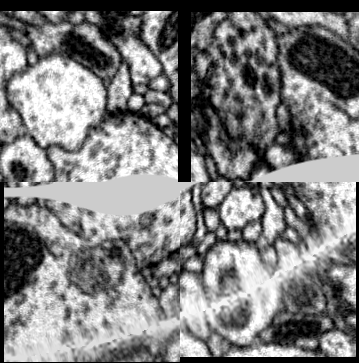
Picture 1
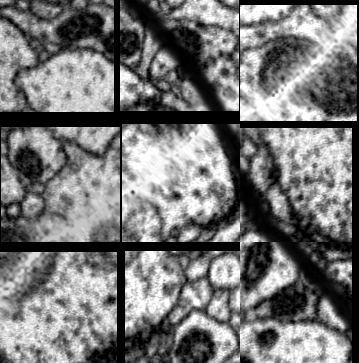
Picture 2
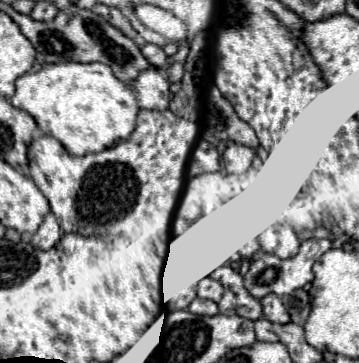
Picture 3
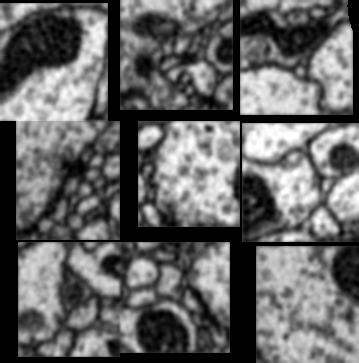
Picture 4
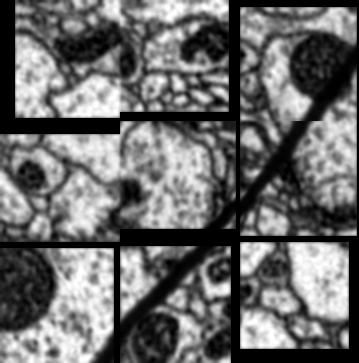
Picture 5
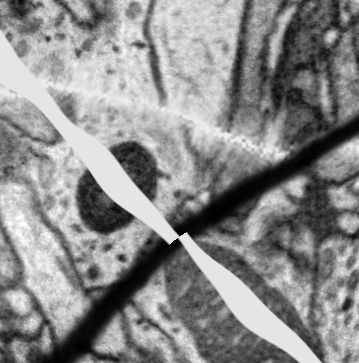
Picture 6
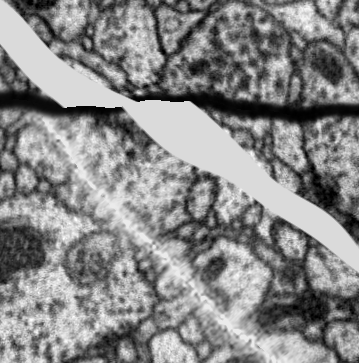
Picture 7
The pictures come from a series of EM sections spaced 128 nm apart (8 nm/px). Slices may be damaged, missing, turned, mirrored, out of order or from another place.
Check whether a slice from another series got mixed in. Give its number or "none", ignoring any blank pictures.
6

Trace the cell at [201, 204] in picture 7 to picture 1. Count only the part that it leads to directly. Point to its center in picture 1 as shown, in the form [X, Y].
[212, 193]

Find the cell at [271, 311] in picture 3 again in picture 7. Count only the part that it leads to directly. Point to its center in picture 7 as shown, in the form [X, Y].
[354, 340]

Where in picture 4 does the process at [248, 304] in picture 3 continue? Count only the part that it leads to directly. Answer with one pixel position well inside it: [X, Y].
[110, 313]

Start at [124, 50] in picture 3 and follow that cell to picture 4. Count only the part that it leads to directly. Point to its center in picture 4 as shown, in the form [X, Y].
[263, 39]

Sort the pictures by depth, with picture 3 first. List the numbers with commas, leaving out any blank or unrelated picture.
3, 4, 5, 2, 1, 7

